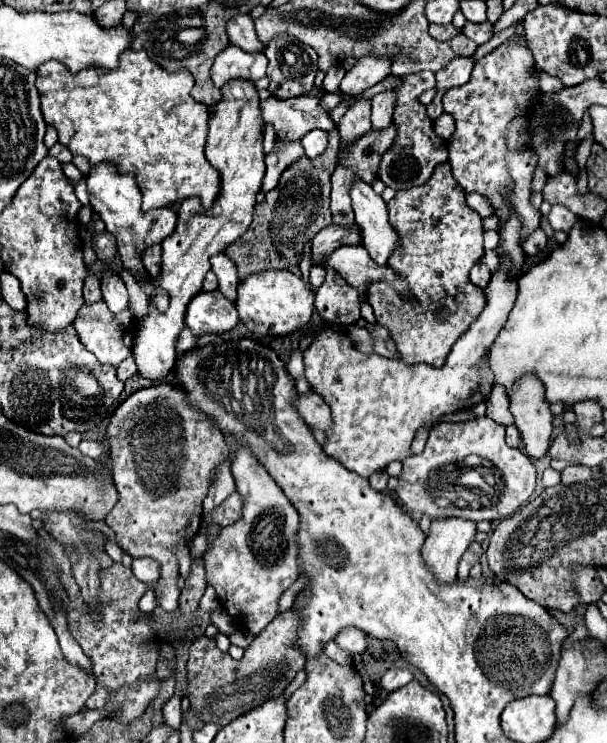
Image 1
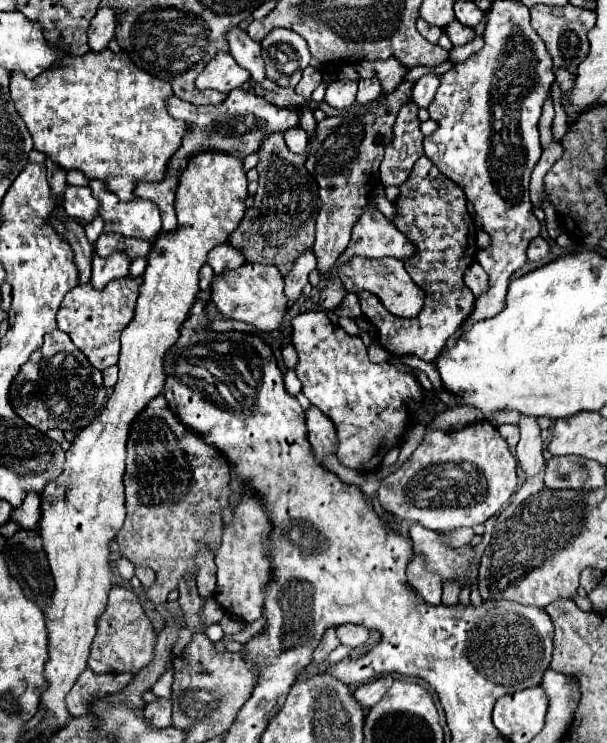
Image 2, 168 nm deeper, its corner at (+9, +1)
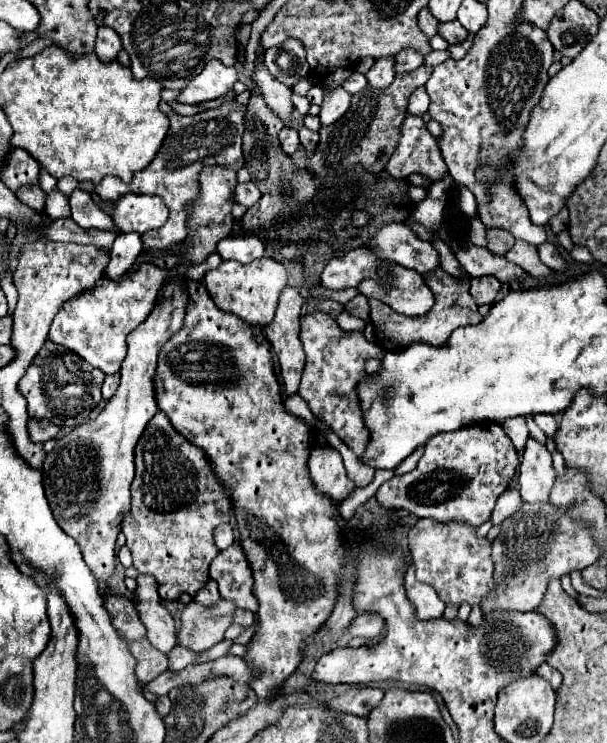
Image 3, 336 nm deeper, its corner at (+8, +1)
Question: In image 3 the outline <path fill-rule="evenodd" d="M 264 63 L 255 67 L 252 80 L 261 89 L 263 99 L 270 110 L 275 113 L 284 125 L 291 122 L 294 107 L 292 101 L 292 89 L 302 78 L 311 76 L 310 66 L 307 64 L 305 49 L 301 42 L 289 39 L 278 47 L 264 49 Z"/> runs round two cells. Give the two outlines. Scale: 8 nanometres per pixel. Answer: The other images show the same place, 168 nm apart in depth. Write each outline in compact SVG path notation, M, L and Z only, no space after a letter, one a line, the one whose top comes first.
M289 39L278 47L264 49L263 59L263 65L271 76L289 89L293 89L302 78L311 76L305 49L295 39Z
M263 64L254 68L252 80L261 89L263 99L270 110L284 122L284 125L290 123L294 111L292 89L275 80Z

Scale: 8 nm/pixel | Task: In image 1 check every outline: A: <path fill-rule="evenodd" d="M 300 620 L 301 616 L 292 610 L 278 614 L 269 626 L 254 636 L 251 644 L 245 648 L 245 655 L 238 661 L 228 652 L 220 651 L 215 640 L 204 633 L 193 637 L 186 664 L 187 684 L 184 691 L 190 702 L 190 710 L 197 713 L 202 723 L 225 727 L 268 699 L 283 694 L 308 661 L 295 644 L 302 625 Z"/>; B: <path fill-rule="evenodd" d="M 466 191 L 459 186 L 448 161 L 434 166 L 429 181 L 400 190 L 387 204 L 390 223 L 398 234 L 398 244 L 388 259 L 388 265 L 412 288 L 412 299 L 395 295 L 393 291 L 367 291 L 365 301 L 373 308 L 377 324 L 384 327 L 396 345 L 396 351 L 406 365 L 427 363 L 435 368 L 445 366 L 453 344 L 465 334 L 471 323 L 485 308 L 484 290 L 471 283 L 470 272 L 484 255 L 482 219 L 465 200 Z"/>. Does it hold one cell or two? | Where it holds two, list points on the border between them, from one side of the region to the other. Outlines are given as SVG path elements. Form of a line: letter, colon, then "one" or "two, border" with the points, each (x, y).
A: one
B: one

